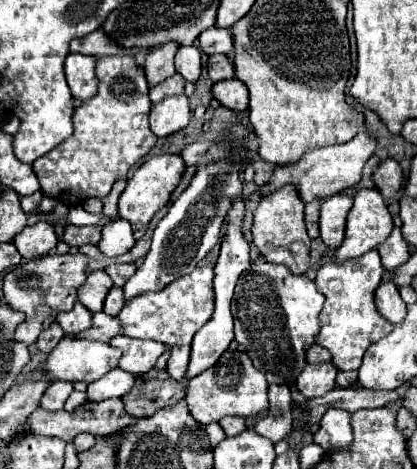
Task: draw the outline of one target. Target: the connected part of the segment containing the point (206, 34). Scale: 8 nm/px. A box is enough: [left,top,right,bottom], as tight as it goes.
[199,28,233,54]

